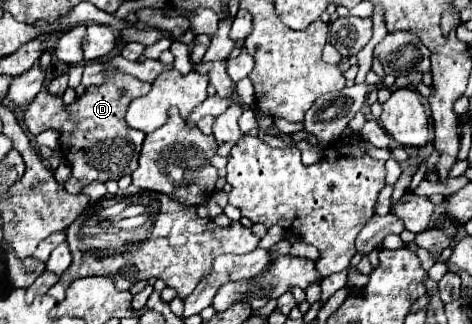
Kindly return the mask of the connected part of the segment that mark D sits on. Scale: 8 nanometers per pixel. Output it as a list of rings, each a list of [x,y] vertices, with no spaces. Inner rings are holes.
[[[108,68],[106,84],[88,86],[84,94],[78,96],[72,104],[64,104],[60,96],[52,96],[46,86],[38,92],[34,102],[30,102],[24,112],[24,124],[28,132],[34,136],[44,132],[46,120],[50,120],[50,128],[60,132],[60,152],[64,154],[66,164],[72,168],[72,174],[64,184],[70,194],[78,194],[92,180],[118,180],[126,174],[130,176],[138,168],[138,156],[146,134],[142,130],[130,128],[124,116],[130,102],[144,96],[148,90],[148,82]]]

